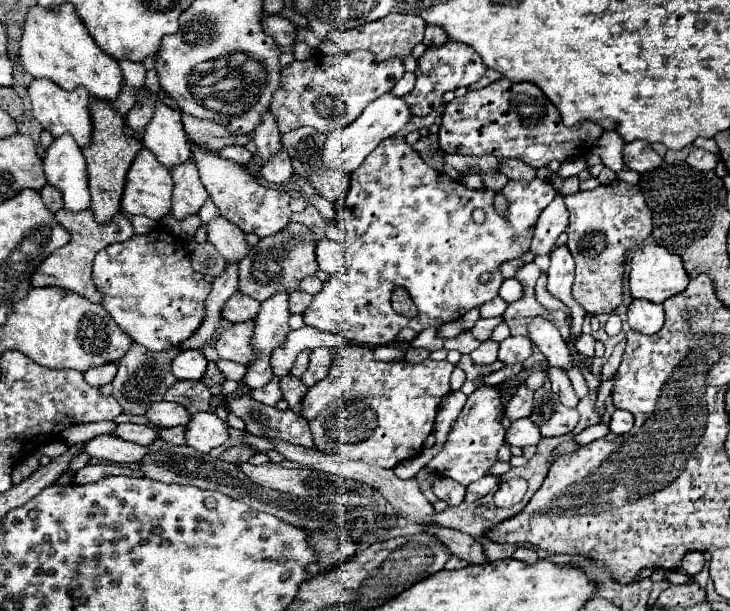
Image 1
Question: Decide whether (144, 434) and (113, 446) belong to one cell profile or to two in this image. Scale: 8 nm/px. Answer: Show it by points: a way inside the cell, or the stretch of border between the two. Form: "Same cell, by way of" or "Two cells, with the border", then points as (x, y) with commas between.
Two cells, with the border (113, 434), (116, 437), (121, 437), (122, 439), (125, 439), (126, 441), (131, 441), (140, 445), (148, 446)

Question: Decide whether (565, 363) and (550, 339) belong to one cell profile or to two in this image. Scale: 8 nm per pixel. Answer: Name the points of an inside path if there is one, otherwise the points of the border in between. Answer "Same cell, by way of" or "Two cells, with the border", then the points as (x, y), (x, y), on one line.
Same cell, by way of (562, 351)

